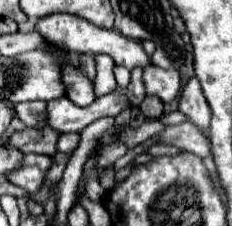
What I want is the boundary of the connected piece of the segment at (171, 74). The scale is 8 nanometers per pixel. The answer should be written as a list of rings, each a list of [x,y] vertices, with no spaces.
[[[155,65],[153,69],[143,69],[143,83],[145,83],[145,93],[159,97],[163,103],[173,101],[181,89],[177,69],[159,69]]]

